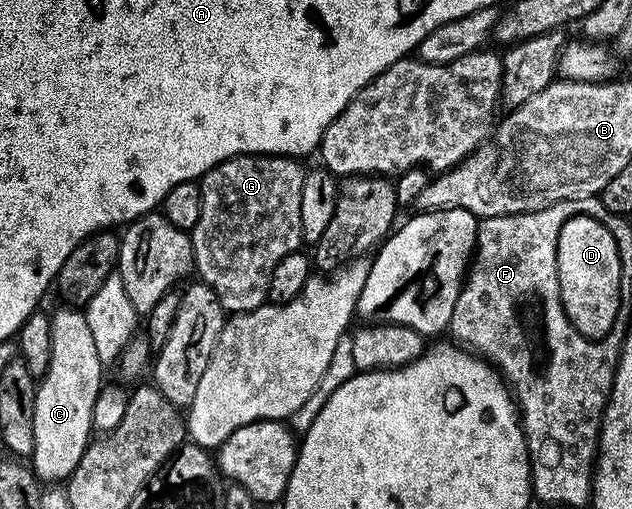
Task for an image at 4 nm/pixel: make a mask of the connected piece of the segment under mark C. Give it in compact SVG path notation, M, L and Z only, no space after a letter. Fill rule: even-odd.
M81 308L58 309L49 314L51 327L51 357L45 375L37 382L34 391L34 414L32 415L32 435L34 436L34 456L32 468L34 476L42 483L62 483L74 474L84 451L90 446L95 432L92 423L92 407L96 407L96 395L100 395L104 384L102 369L104 363L96 355L96 342L92 340L92 330L88 328L86 314Z

